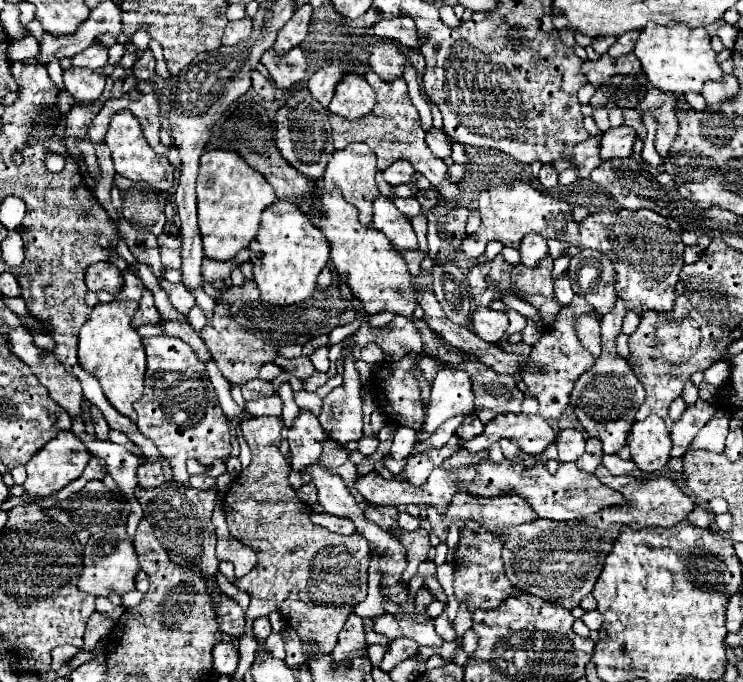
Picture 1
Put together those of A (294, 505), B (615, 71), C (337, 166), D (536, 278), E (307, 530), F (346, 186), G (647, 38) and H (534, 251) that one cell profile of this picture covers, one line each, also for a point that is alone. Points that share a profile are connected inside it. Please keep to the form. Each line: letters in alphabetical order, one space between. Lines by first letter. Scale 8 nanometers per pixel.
A E
B
C F
D
G
H

